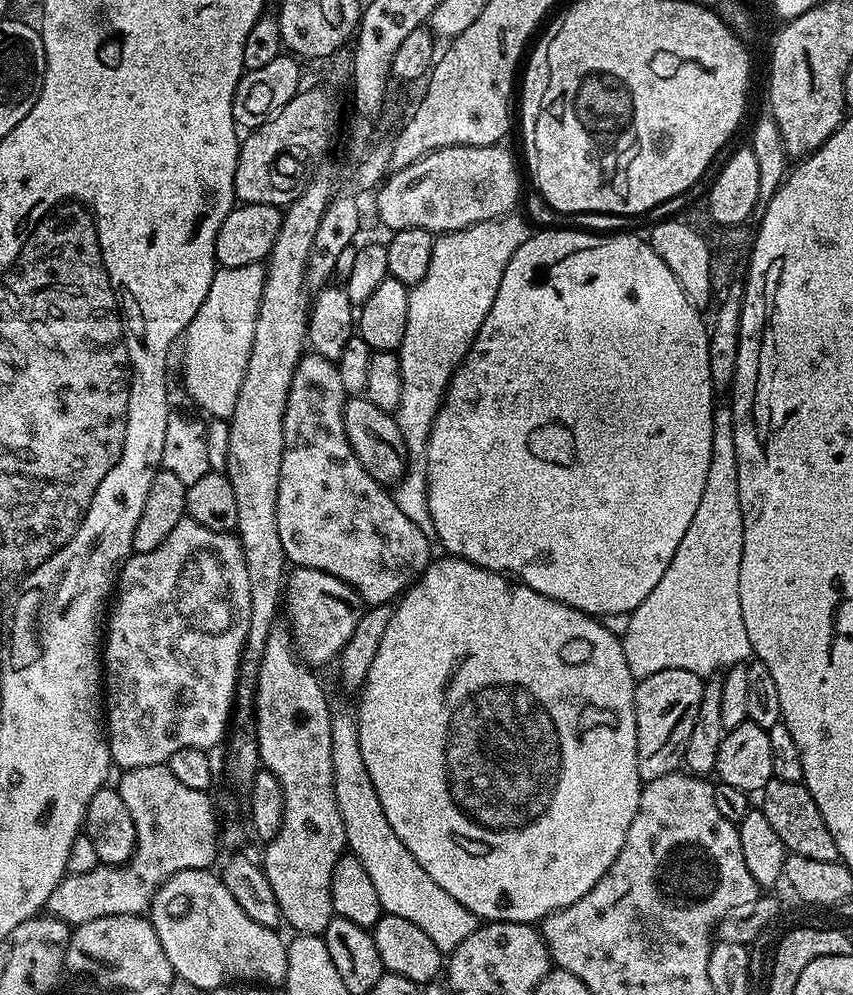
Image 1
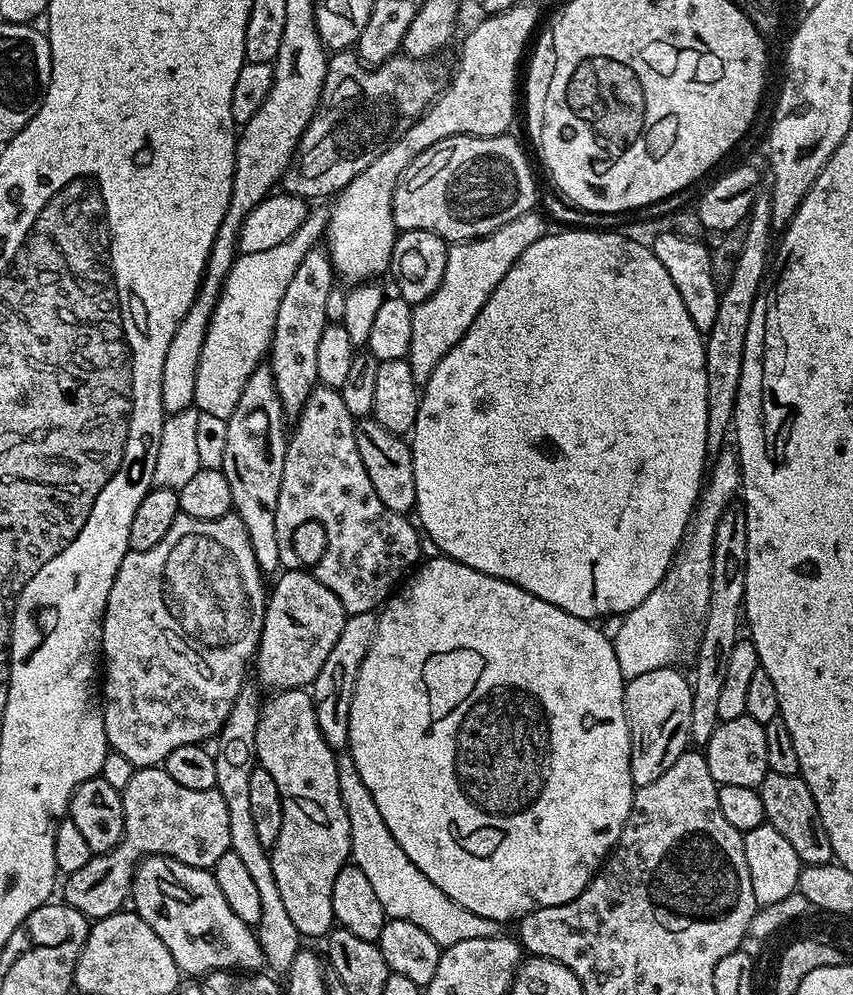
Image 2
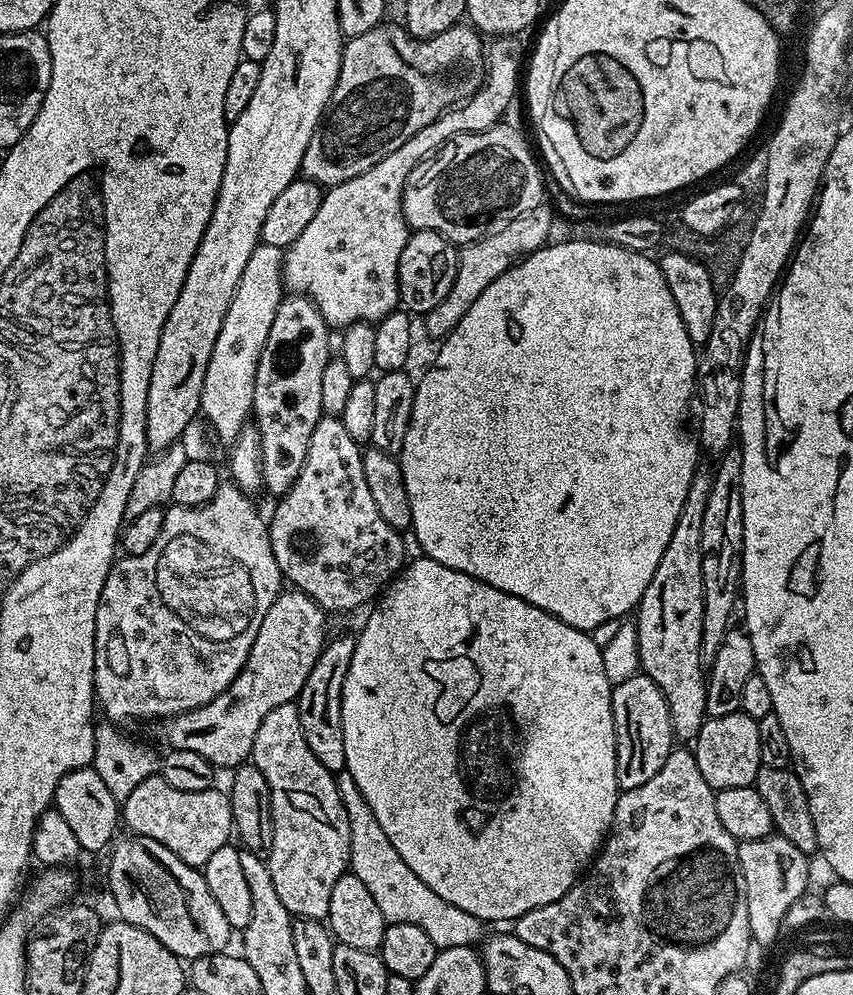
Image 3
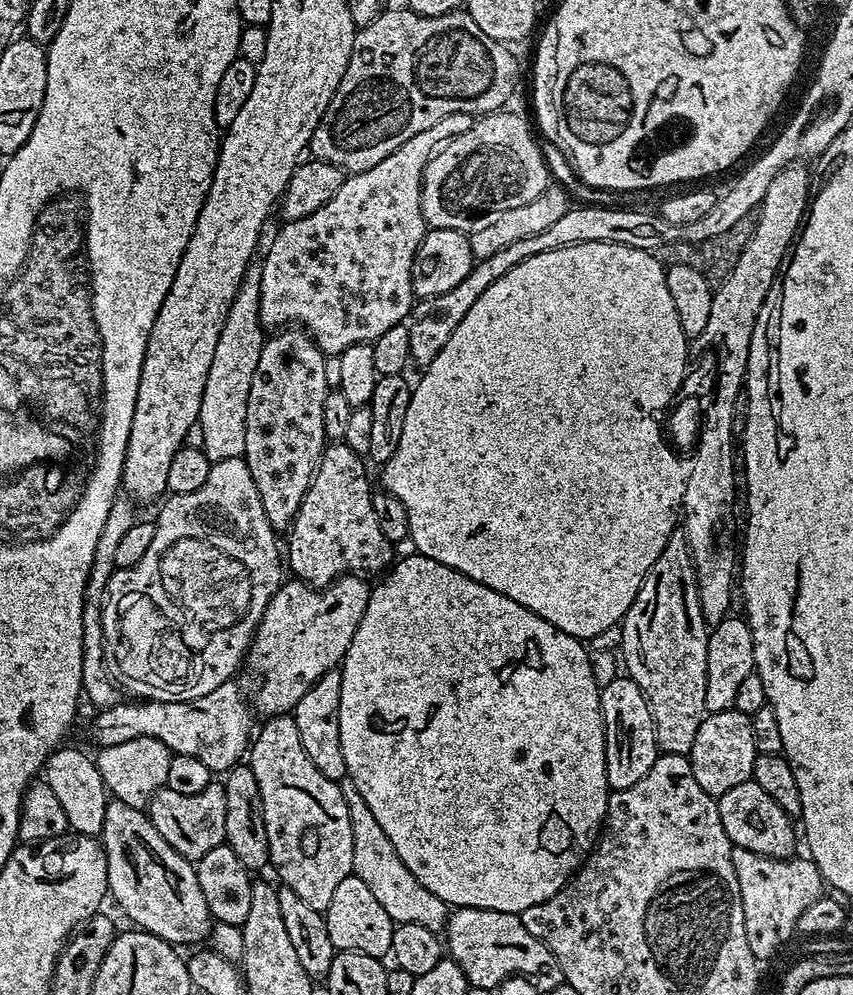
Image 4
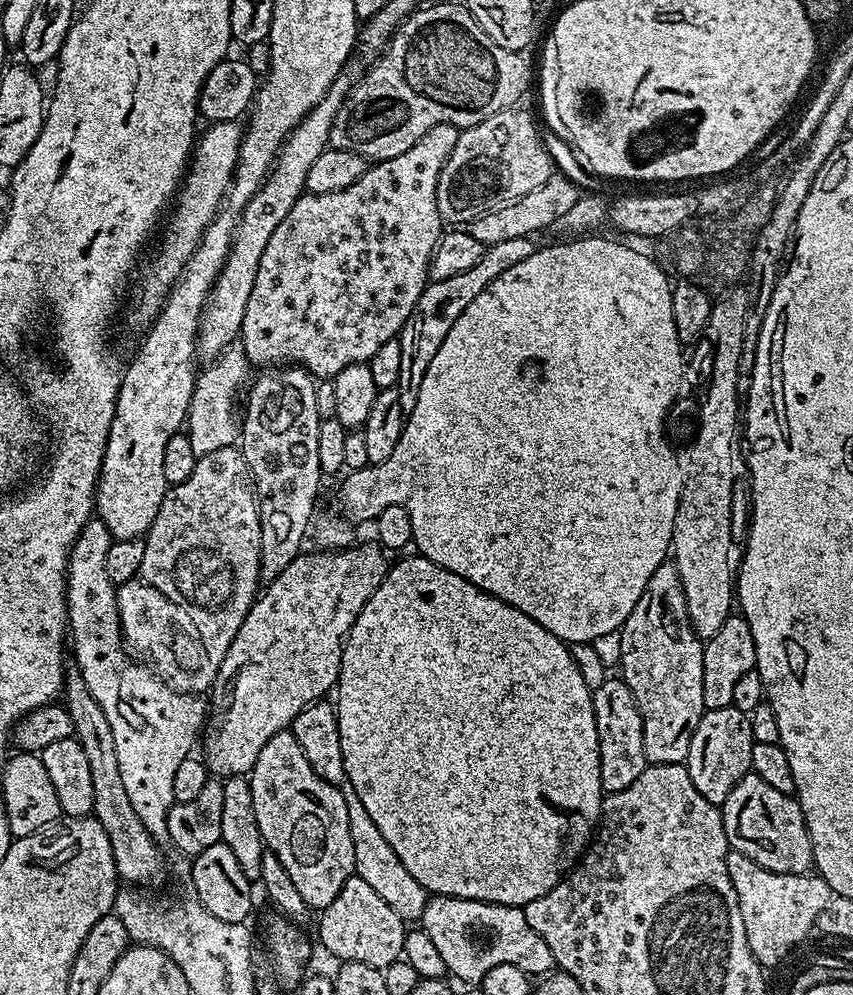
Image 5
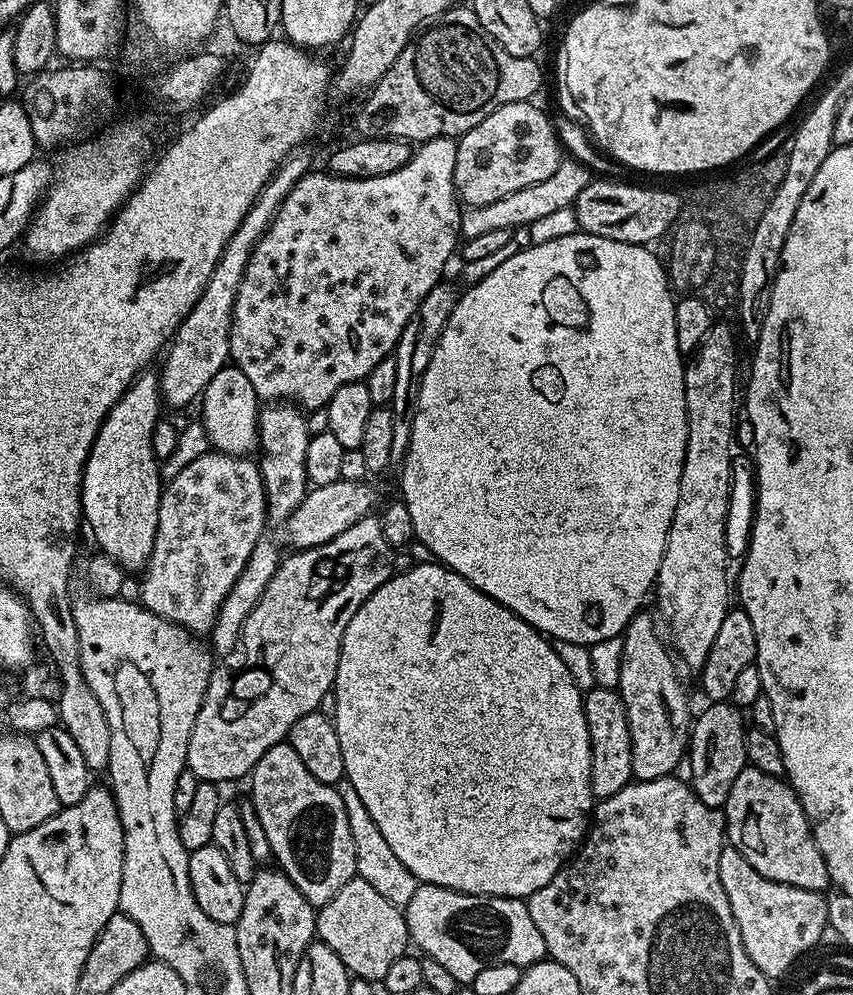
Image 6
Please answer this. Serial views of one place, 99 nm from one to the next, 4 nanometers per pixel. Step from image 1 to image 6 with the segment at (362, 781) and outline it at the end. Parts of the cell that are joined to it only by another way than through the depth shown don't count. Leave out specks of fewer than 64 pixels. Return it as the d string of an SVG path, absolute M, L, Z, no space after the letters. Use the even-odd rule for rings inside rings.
M348 779L340 780L334 787L342 798L342 806L346 806L346 818L350 822L350 838L354 838L356 875L370 882L370 886L374 886L374 890L378 890L378 894L382 894L386 902L403 910L410 902L410 898L414 898L414 890L418 887L416 875L406 870L406 866L402 866L402 862L398 859L398 854L390 850L386 838L382 838L382 830L378 830L374 818L370 818L370 810L366 810L362 798L358 798L358 790L350 786Z

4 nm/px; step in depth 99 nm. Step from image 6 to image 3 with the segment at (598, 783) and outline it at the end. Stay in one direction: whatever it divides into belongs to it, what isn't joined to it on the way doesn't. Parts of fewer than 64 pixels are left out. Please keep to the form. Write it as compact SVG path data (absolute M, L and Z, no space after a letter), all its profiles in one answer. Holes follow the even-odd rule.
M643 674L632 676L613 687L612 713L618 733L616 737L616 787L620 790L637 788L642 786L642 782L650 782L650 778L654 778L654 774L662 770L662 762L666 762L666 758L672 753L674 744L672 715L660 692L660 687L650 677Z

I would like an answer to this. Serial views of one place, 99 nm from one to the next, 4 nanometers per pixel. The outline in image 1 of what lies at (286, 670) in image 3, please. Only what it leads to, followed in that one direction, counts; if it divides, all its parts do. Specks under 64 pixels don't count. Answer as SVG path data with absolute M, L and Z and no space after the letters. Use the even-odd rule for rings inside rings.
M293 567L287 573L282 604L286 609L286 616L288 612L287 623L292 633L292 643L296 645L300 659L309 666L328 664L331 660L333 663L346 646L346 642L350 642L350 634L354 634L354 626L358 626L362 614L366 611L365 602L354 590L354 586L342 582L342 578L334 578L334 574L326 574L322 570L313 568Z

